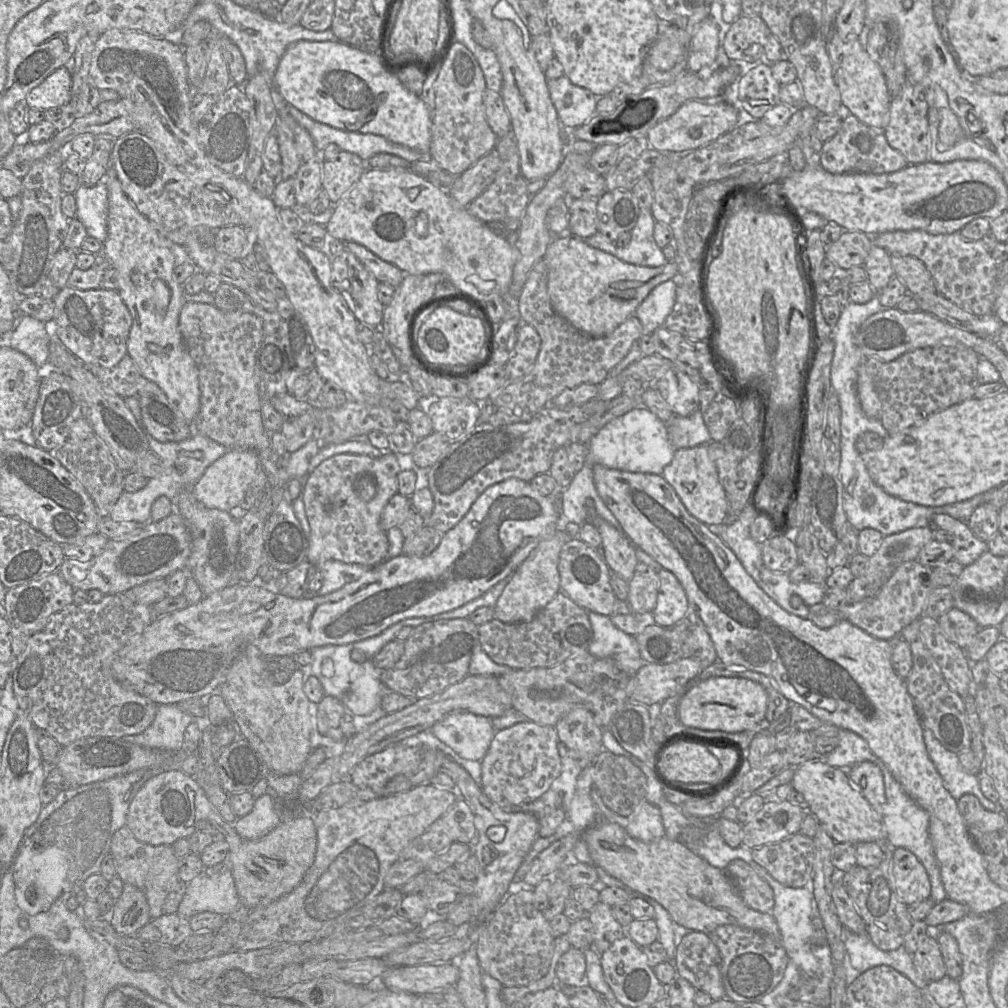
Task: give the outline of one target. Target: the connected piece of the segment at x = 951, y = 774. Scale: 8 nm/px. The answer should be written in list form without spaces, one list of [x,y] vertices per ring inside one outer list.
[[[924,728],[923,738],[928,755],[943,778],[944,787],[954,799],[973,794],[987,810],[1000,811],[998,802],[991,802],[982,793],[978,775],[965,771],[957,753],[947,750],[929,729]]]

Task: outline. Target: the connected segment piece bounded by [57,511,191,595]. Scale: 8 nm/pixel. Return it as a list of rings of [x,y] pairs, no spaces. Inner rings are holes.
[[[173,511],[161,521],[149,521],[125,539],[109,539],[104,550],[88,561],[65,558],[57,572],[74,589],[97,589],[104,595],[122,594],[147,581],[185,570],[190,549],[187,526],[181,515]]]

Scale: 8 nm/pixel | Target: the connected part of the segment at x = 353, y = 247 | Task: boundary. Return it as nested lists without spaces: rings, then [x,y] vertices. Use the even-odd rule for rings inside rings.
[[[345,242],[346,249],[352,252],[357,259],[374,275],[378,282],[385,282],[396,288],[405,274],[392,263],[386,262],[363,245],[356,242]]]

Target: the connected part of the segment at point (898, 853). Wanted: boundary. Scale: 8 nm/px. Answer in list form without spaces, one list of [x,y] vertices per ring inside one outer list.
[[[906,848],[891,849],[891,875],[896,893],[907,905],[931,897],[927,871],[920,860]]]

